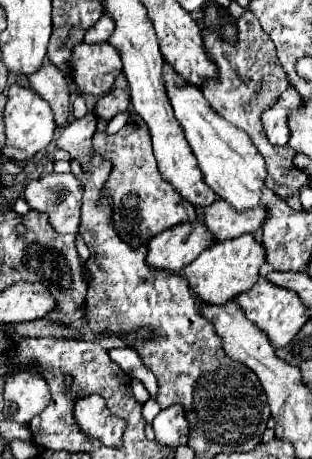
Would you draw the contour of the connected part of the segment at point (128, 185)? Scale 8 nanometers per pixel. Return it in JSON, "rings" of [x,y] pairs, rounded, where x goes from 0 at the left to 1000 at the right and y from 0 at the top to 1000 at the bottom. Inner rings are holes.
{"rings":[[[343,266],[317,270],[298,314],[324,340],[337,340],[362,353],[362,370],[356,370],[356,383],[349,383],[349,397],[337,410],[337,427],[362,431],[362,449],[369,449],[362,484],[369,484],[388,519],[401,519],[407,527],[426,527],[426,536],[439,536],[439,532],[478,527],[497,510],[510,510],[574,484],[619,484],[631,471],[625,449],[606,444],[593,431],[580,431],[567,423],[567,414],[554,414],[554,405],[516,383],[516,375],[503,366],[503,349],[484,327],[484,301],[478,301],[471,275],[465,270],[407,270],[375,292],[343,292],[337,270]]]}

